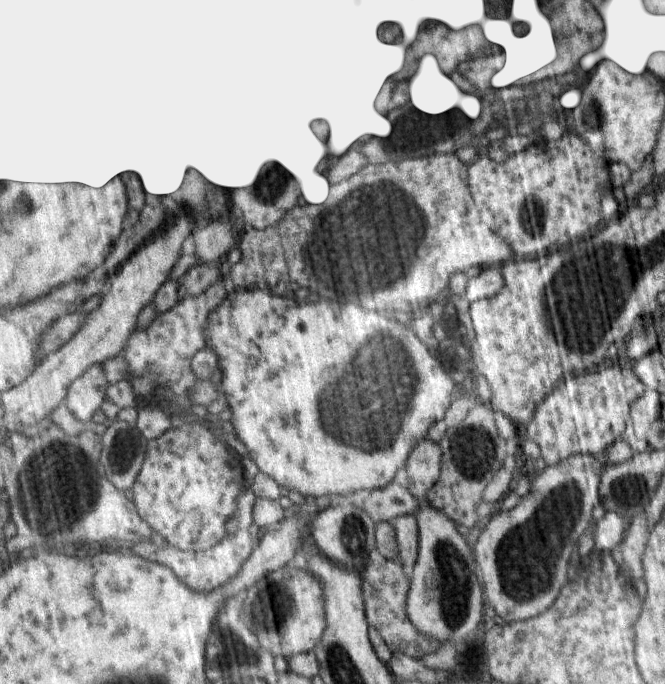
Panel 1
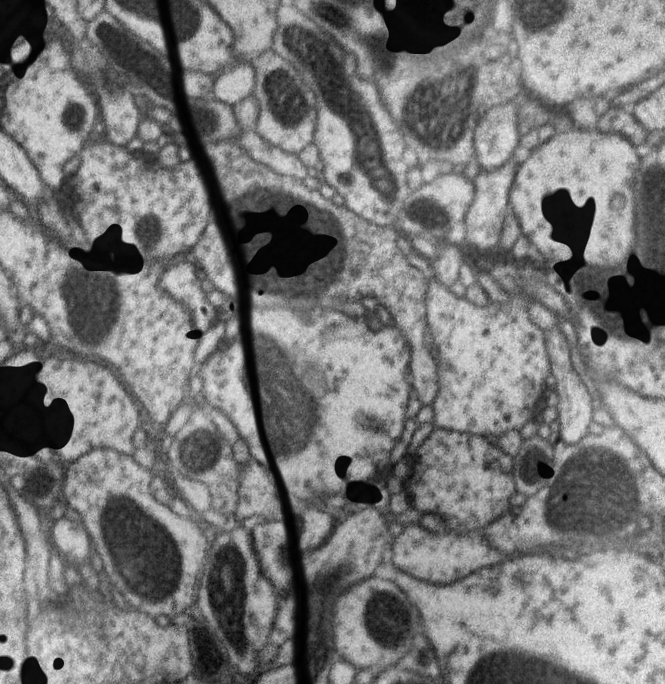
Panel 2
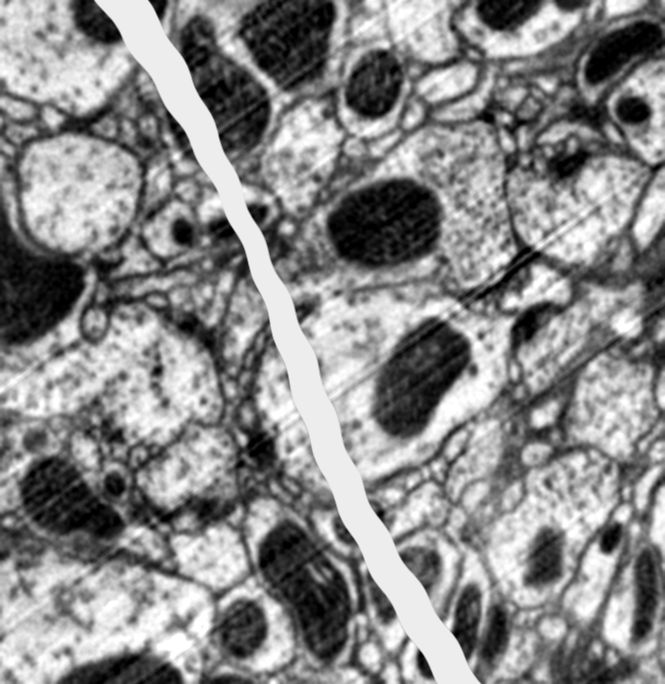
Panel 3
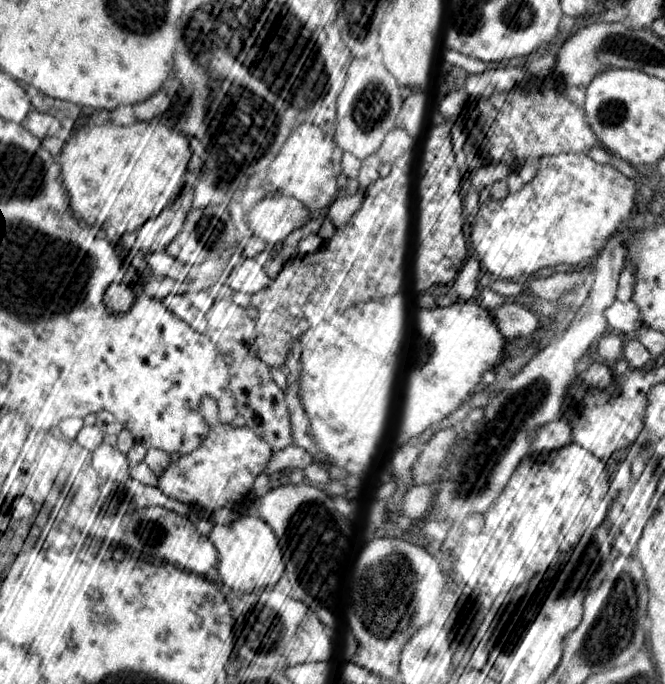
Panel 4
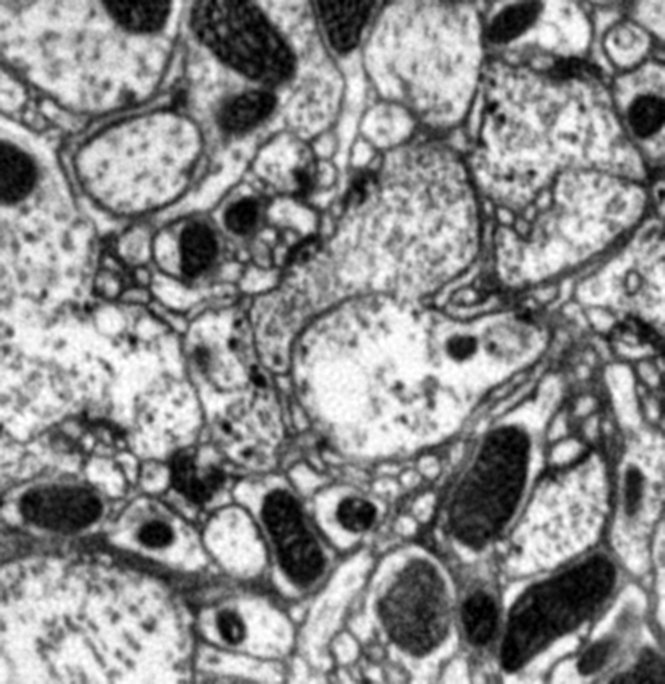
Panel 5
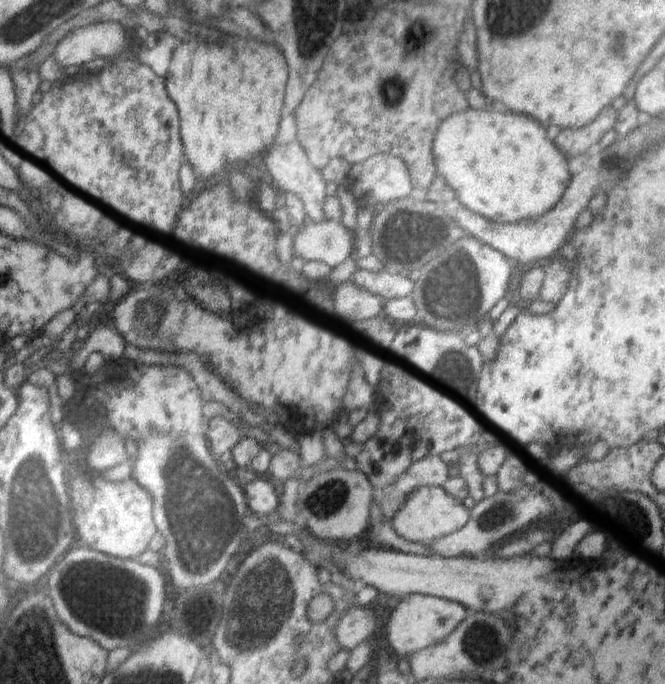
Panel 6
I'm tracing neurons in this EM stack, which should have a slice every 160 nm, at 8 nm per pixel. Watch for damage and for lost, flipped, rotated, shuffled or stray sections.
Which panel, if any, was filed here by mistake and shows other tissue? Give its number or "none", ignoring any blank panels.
none

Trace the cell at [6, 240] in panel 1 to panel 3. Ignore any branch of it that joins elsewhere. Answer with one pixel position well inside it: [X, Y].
[78, 193]

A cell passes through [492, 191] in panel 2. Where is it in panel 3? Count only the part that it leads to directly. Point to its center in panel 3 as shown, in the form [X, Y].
[172, 231]

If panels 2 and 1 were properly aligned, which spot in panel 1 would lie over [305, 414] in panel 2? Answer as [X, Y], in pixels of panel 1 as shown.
[347, 411]

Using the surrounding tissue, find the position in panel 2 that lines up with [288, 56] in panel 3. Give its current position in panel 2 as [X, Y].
[377, 66]

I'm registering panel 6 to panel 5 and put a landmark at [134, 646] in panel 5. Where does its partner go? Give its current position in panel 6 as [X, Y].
[539, 632]

